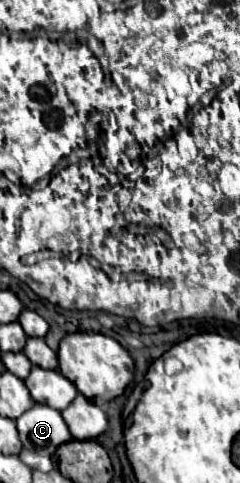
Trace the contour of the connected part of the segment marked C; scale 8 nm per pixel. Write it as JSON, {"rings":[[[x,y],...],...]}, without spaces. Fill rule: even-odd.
{"rings":[[[34,404],[16,420],[16,424],[24,448],[36,454],[52,456],[60,444],[72,438],[60,412],[44,404]]]}

